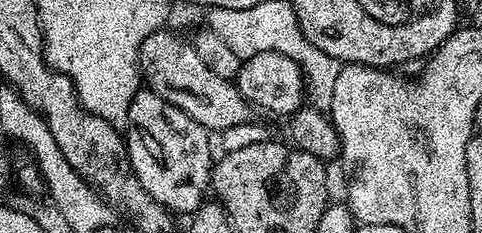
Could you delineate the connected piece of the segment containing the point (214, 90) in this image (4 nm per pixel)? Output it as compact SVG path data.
M163 27L154 33L149 33L139 49L140 77L149 89L168 103L180 107L180 111L184 111L189 117L196 119L196 123L200 123L208 131L215 131L214 129L223 131L237 125L251 123L252 106L244 99L244 95L240 95L237 84L229 77L215 75L208 68L208 63L204 63L204 59L200 59L200 55L187 38L185 41L184 38L177 37L168 30L169 28Z

